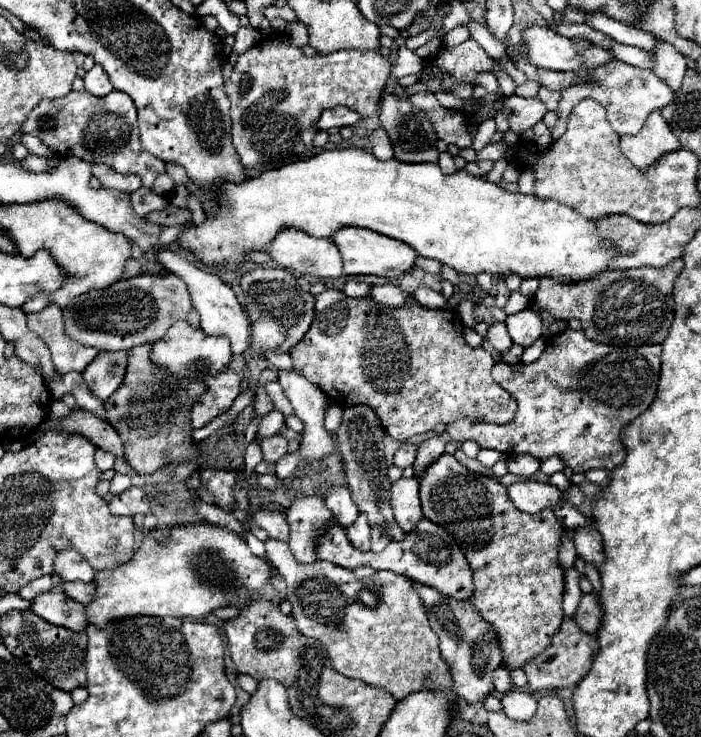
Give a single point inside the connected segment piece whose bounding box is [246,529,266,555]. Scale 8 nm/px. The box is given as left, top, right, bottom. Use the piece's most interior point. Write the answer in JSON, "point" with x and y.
{"point":[254,543]}

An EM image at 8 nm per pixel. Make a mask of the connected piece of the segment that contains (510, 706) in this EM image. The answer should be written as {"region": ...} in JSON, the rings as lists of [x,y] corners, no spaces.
{"region":[[[524,689],[512,691],[504,695],[500,701],[504,705],[504,713],[514,721],[530,721],[536,713],[536,699],[532,693]]]}

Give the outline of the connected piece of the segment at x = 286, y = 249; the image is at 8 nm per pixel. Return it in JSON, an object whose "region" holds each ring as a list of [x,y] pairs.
{"region":[[[284,229],[280,231],[264,249],[272,261],[276,261],[284,269],[294,269],[300,275],[314,275],[314,277],[340,277],[342,275],[342,257],[338,247],[330,239],[312,237],[300,229]]]}

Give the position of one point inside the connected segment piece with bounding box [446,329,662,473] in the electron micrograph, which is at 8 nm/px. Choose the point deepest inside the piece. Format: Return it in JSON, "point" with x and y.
{"point":[573,400]}

